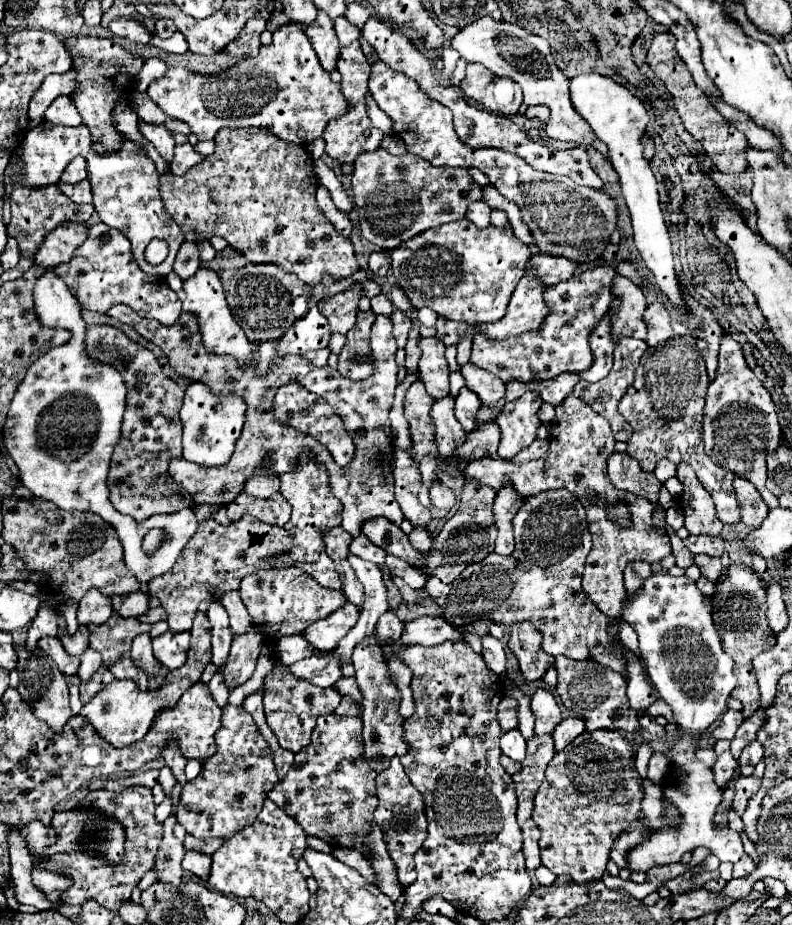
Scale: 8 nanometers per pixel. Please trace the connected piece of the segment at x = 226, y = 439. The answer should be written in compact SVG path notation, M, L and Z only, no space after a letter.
M190 384L186 388L184 404L180 410L180 420L184 424L184 436L182 436L184 458L202 466L220 466L228 462L244 424L244 412L246 406L242 398L236 396L220 398L210 394L208 386L204 384Z

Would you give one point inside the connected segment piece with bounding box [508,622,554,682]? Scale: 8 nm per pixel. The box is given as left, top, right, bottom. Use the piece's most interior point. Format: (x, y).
(525, 643)

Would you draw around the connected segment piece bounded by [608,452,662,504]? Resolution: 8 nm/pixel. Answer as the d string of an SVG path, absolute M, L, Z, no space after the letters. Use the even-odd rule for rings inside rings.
M614 452L610 456L608 476L616 488L648 498L652 504L658 502L658 490L662 484L656 480L654 474L646 474L644 470L640 470L640 464L634 458L630 458L626 452L624 454Z

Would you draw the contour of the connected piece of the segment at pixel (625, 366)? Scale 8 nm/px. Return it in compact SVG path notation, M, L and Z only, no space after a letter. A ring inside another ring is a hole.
M622 338L622 340L618 342L616 350L614 350L614 366L612 366L610 374L608 374L606 378L602 378L600 382L594 382L594 384L580 380L580 382L574 386L574 392L572 392L574 396L586 400L592 410L596 410L600 416L604 416L604 418L610 422L610 426L612 426L614 438L616 438L616 440L622 440L622 442L628 442L628 440L630 440L632 428L630 428L630 424L622 418L622 414L618 412L618 404L620 404L622 396L626 394L626 390L628 390L628 388L632 386L632 382L634 382L634 370L636 370L636 366L638 366L638 362L640 362L644 350L648 350L648 344L646 344L644 340Z

